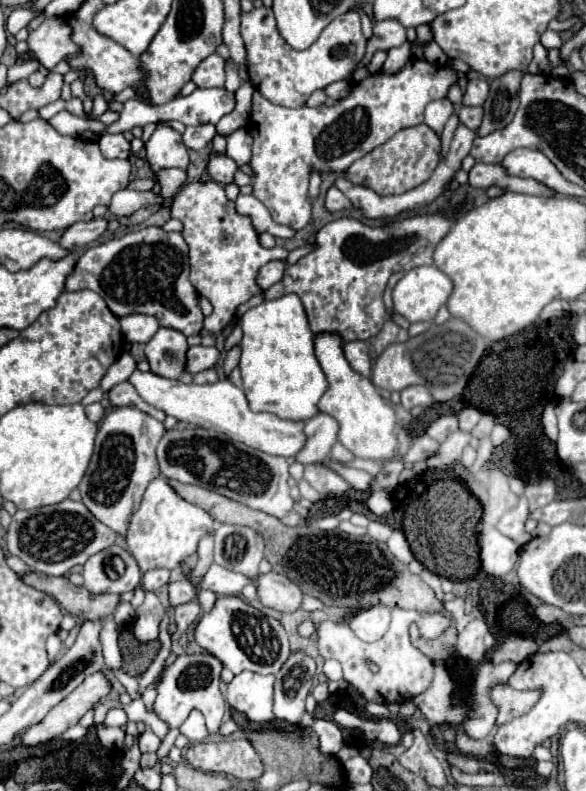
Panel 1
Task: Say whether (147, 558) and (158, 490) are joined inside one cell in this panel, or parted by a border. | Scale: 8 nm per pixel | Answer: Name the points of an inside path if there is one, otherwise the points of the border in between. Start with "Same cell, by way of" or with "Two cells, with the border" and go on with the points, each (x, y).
Same cell, by way of (158, 528), (150, 514)

